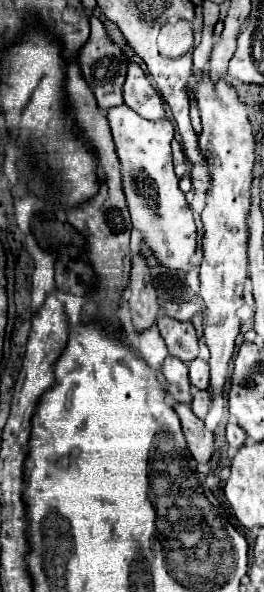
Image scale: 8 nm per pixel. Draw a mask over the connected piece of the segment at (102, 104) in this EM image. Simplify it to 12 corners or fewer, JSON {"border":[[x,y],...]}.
{"border":[[90,16],[80,50],[84,80],[100,110],[120,106],[126,54]]}

